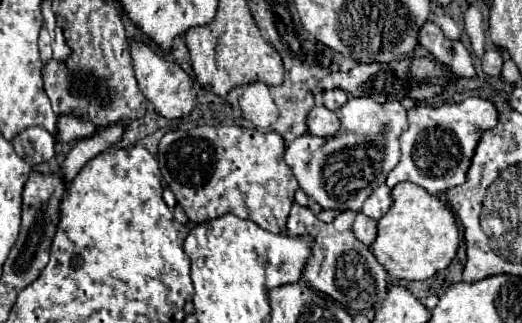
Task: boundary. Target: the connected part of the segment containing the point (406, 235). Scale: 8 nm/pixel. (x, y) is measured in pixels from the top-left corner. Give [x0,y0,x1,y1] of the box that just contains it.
[370,183,460,281]

